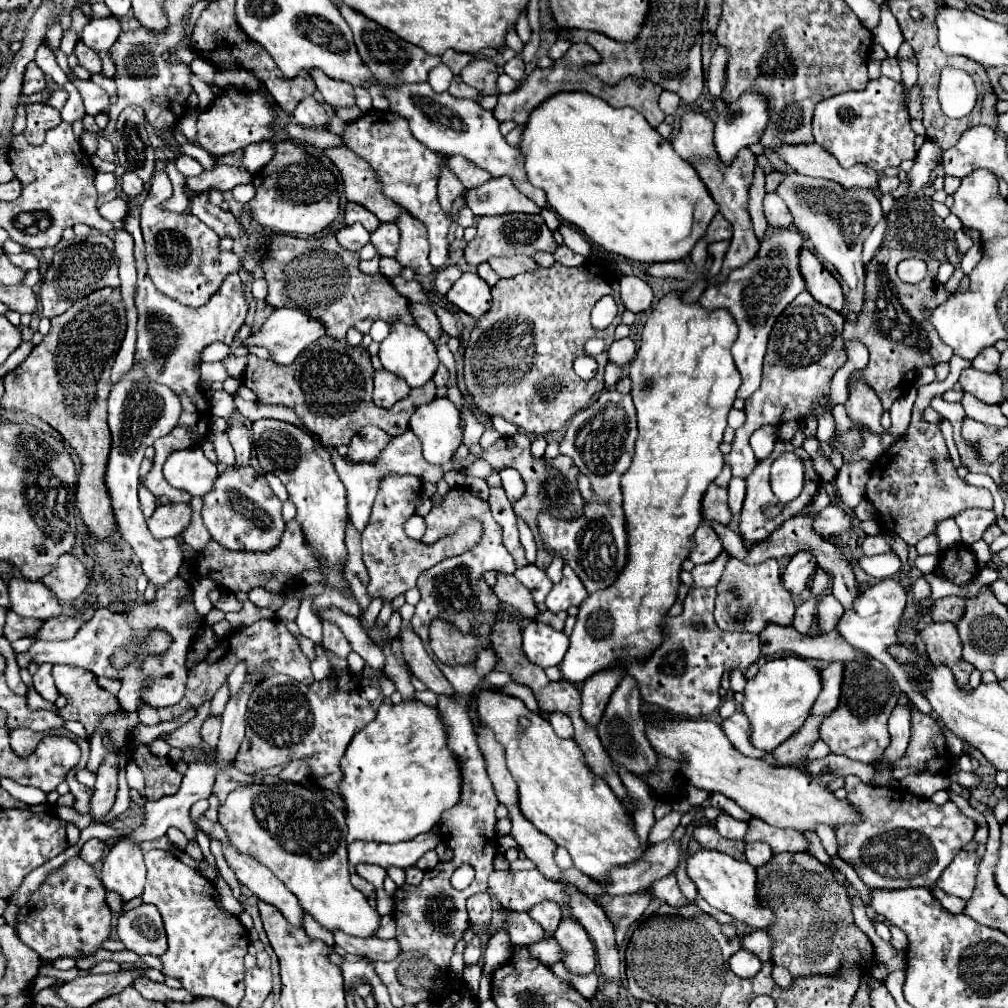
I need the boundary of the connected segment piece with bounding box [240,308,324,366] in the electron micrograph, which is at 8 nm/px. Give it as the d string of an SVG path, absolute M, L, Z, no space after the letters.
M278 308L274 310L268 320L262 324L262 328L256 334L250 334L246 340L240 342L240 346L244 348L252 348L252 346L262 346L270 352L270 360L278 366L290 366L296 356L314 340L318 340L320 336L324 336L324 326L320 326L320 322L316 322L316 318L308 318L308 314L304 314L302 310L292 310L292 308Z

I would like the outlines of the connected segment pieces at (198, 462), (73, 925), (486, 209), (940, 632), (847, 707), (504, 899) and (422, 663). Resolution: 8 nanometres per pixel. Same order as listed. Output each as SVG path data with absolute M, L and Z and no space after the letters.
M186 448L166 458L164 478L178 490L186 490L192 496L204 496L212 490L218 470L200 448Z
M72 856L58 870L48 874L38 890L30 894L30 900L24 908L20 908L16 922L18 938L42 960L78 960L100 950L110 938L112 912L106 902L106 888L100 882L96 870L80 856Z
M490 178L484 186L466 190L466 204L476 216L500 216L508 212L538 214L540 208L520 194L510 178Z
M930 622L920 630L920 636L926 644L928 656L936 664L946 664L958 682L958 686L966 686L972 664L960 658L960 638L956 634L956 626L952 622Z
M874 658L846 662L840 704L822 720L820 738L834 754L842 754L850 760L860 760L866 764L876 762L876 758L880 758L880 754L884 754L890 744L888 716L898 704L898 694L900 688L882 662L876 662Z
M494 870L488 880L490 894L508 910L528 912L532 906L544 900L552 900L560 906L564 918L574 918L570 908L570 896L564 886L544 878L540 872L512 872Z
M402 630L400 632L400 642L402 642L402 654L406 664L410 666L412 674L426 684L428 690L436 694L450 694L452 686L448 686L448 680L444 674L434 666L432 658L428 658L428 652L420 640L420 636L414 630Z

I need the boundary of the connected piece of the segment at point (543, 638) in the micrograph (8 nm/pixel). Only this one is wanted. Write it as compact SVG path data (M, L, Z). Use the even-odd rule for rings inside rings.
M530 622L522 630L522 650L536 666L556 666L562 662L568 650L568 636L542 622Z

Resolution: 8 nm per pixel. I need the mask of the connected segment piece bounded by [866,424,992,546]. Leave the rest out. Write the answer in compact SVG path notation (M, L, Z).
M916 424L900 438L896 450L886 450L876 466L872 466L866 498L880 512L878 524L884 530L892 528L908 546L916 546L916 542L932 534L942 520L954 518L972 506L992 508L990 492L982 490L984 494L980 494L980 490L982 488L974 488L958 476L940 428L934 424Z

